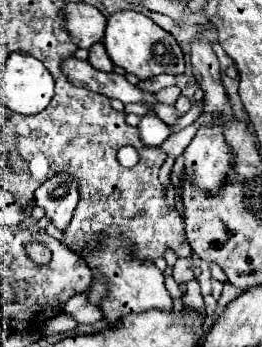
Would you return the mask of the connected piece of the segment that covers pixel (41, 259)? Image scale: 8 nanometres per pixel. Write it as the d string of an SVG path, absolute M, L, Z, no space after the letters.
M29 243L27 245L27 255L37 265L47 265L51 261L51 251L41 243Z

